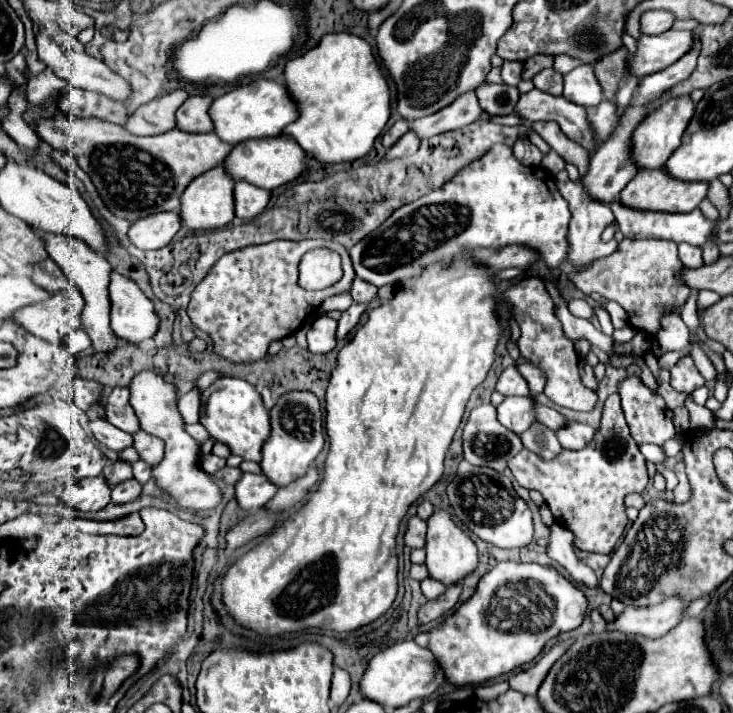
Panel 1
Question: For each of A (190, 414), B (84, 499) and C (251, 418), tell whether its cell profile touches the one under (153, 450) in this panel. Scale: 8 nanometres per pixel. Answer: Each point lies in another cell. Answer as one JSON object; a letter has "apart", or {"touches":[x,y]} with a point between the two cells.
{"A":"apart","B":"apart","C":"apart"}

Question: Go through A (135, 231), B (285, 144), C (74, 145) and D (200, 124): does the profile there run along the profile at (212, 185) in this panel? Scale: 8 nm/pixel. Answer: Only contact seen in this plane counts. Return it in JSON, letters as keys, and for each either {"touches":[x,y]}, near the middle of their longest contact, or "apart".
{"A":{"touches":[179,218]},"B":{"touches":[227,172]},"C":{"touches":[191,182]},"D":"apart"}

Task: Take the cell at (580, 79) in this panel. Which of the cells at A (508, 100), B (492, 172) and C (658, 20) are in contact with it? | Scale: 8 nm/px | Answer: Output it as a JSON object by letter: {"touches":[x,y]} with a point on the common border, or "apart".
{"A":"apart","B":"apart","C":"apart"}

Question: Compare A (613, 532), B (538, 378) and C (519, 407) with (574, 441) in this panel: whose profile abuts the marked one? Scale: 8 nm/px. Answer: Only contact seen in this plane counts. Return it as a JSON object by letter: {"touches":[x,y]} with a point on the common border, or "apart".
{"A":{"touches":[582,448]},"B":"apart","C":"apart"}

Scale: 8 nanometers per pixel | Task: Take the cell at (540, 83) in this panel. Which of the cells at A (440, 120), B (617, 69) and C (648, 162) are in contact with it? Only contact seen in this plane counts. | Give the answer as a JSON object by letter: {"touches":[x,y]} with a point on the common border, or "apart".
{"A":"apart","B":"apart","C":"apart"}

